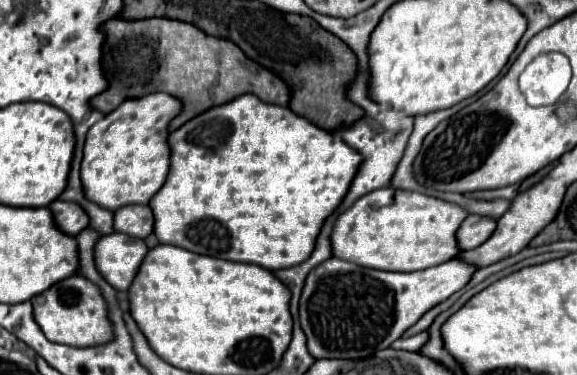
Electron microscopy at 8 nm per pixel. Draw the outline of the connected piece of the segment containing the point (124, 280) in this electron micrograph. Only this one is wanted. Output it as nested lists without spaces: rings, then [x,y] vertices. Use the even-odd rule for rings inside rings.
[[[110,233],[96,241],[94,263],[98,273],[118,291],[126,291],[146,255],[148,247],[142,239]]]

